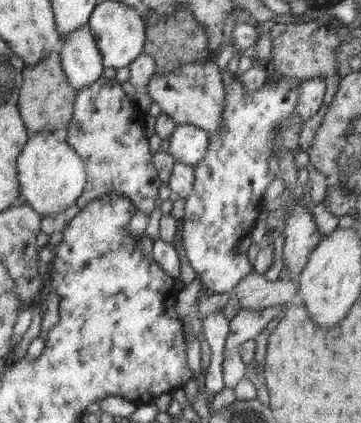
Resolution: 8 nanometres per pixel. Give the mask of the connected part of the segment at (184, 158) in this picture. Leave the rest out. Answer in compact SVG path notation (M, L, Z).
M180 123L170 136L169 152L176 161L194 167L207 153L208 141L208 132L205 130L188 123Z

